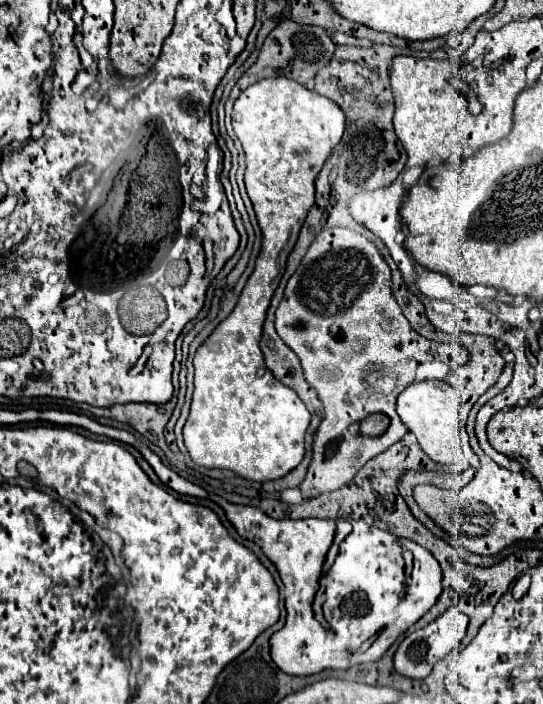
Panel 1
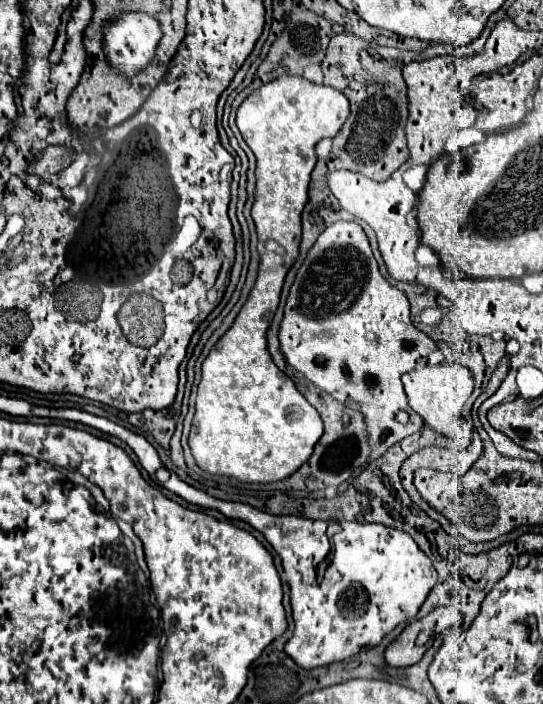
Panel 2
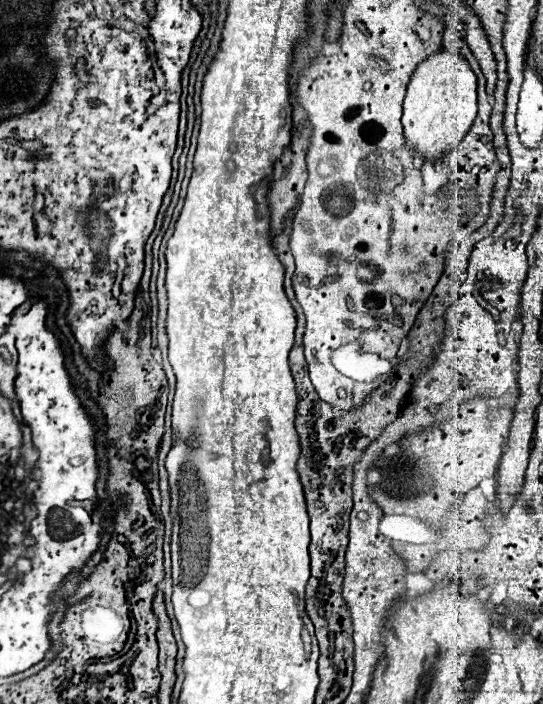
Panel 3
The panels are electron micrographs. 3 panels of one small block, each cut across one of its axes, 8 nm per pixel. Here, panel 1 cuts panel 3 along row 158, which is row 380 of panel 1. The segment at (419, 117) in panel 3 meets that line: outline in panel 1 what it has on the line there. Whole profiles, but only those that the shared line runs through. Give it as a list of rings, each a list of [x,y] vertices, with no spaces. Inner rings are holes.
[[[424,380],[410,384],[400,396],[396,404],[396,412],[404,426],[416,436],[422,450],[438,464],[460,464],[464,460],[464,452],[460,446],[462,420],[458,416],[460,398],[456,390],[448,382]]]

